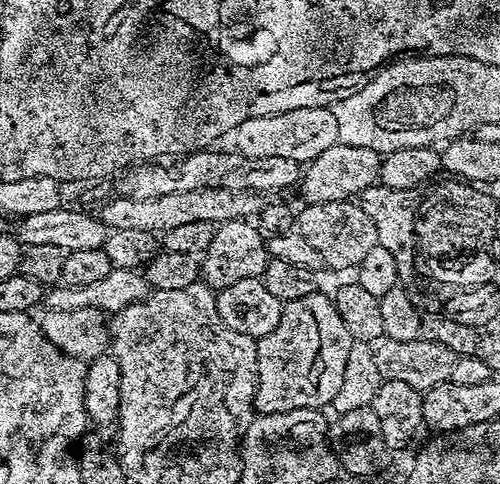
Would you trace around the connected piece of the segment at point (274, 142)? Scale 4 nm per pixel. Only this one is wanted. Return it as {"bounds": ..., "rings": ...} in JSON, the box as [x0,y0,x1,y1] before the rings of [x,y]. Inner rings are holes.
{"bounds":[233,107,338,165],"rings":[[[333,107],[301,108],[288,110],[271,116],[257,116],[240,122],[233,133],[233,147],[248,158],[292,158],[297,164],[305,165],[315,160],[324,150],[338,143],[336,114]]]}

